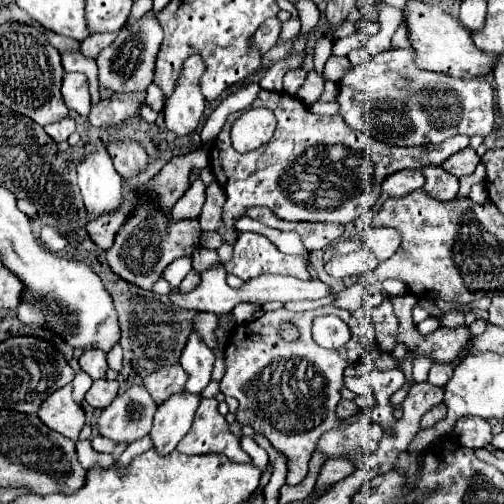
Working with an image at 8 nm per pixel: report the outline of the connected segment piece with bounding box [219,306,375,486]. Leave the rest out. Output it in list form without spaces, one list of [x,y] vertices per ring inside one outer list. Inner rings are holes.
[[[335,306],[311,312],[289,312],[285,308],[273,310],[265,312],[259,320],[239,324],[229,332],[225,346],[227,372],[219,384],[219,390],[225,396],[239,400],[235,414],[239,424],[251,426],[255,432],[263,434],[273,448],[281,450],[289,458],[289,486],[297,486],[307,476],[307,462],[317,448],[317,440],[321,434],[339,424],[335,406],[341,400],[343,370],[349,364],[355,364],[371,344],[375,344],[375,328],[371,320],[357,318]],[[321,314],[335,314],[349,326],[351,338],[345,346],[325,350],[315,344],[311,338],[311,320]],[[283,320],[289,320],[299,328],[301,338],[297,342],[285,342],[277,336],[277,328]]]

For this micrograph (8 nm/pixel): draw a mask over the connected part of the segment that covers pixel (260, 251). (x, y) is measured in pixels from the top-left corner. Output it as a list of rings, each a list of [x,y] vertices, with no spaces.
[[[255,232],[239,234],[233,248],[233,258],[223,266],[229,274],[235,274],[245,282],[266,273],[311,280],[311,274],[307,270],[307,258],[287,256],[279,252],[277,246],[269,242],[263,234]]]

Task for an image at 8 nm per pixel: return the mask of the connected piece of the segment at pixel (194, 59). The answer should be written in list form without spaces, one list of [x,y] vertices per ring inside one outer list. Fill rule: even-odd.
[[[191,56],[183,64],[181,80],[177,82],[173,96],[169,98],[169,104],[165,106],[165,126],[179,136],[191,134],[199,126],[199,120],[203,116],[205,100],[197,88],[197,78],[203,70],[203,60],[199,56]]]

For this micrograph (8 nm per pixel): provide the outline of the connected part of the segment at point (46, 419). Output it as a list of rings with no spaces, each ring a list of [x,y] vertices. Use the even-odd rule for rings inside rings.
[[[71,384],[53,392],[41,404],[41,408],[37,410],[37,416],[51,430],[55,430],[55,432],[59,432],[71,440],[77,440],[81,428],[85,426],[85,412],[79,404],[73,402],[71,392],[73,392]]]

